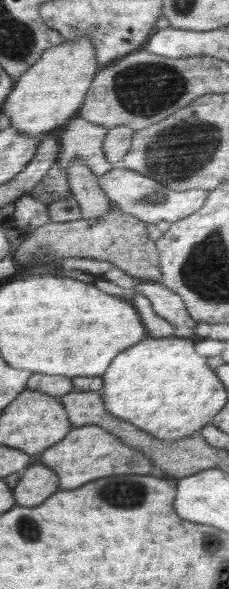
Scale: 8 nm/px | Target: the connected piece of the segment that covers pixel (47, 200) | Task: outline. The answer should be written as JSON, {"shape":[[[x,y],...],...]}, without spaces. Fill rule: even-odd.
{"shape":[[[55,162],[48,169],[46,175],[38,182],[38,185],[26,194],[30,194],[30,196],[40,200],[47,206],[62,198],[66,198],[68,194],[72,195],[70,188],[67,173],[62,171],[58,167],[58,163]]]}

